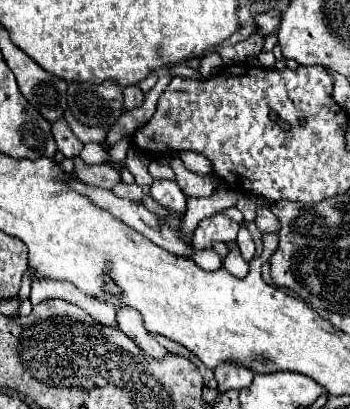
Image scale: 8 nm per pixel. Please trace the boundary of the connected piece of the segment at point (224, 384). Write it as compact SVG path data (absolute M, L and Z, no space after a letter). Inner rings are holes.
M225 363L215 369L217 379L217 391L231 391L231 389L245 389L253 381L253 371L247 367L237 367L233 363Z

